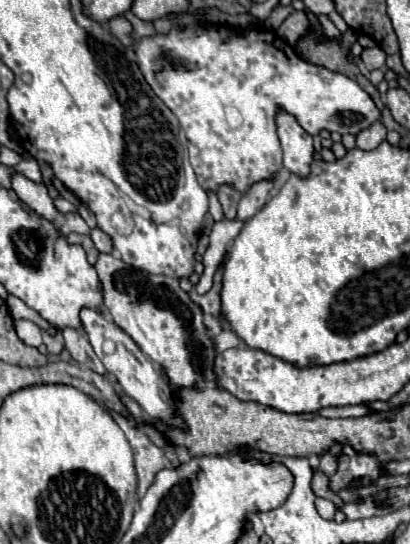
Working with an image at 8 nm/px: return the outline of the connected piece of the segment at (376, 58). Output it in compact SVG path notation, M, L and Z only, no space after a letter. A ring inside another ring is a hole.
M376 45L376 47L372 47L372 49L364 49L362 59L364 59L366 69L372 71L372 69L380 69L380 67L384 65L384 61L386 61L386 53L384 53L382 47Z

